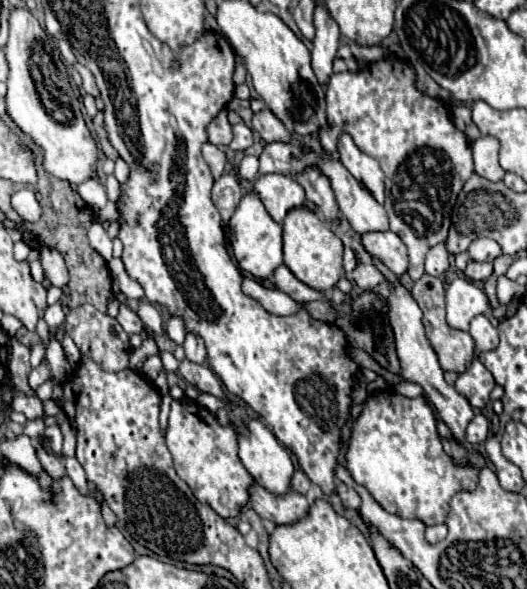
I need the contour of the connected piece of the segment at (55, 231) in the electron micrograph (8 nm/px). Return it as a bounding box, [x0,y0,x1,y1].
[26,169,112,313]

